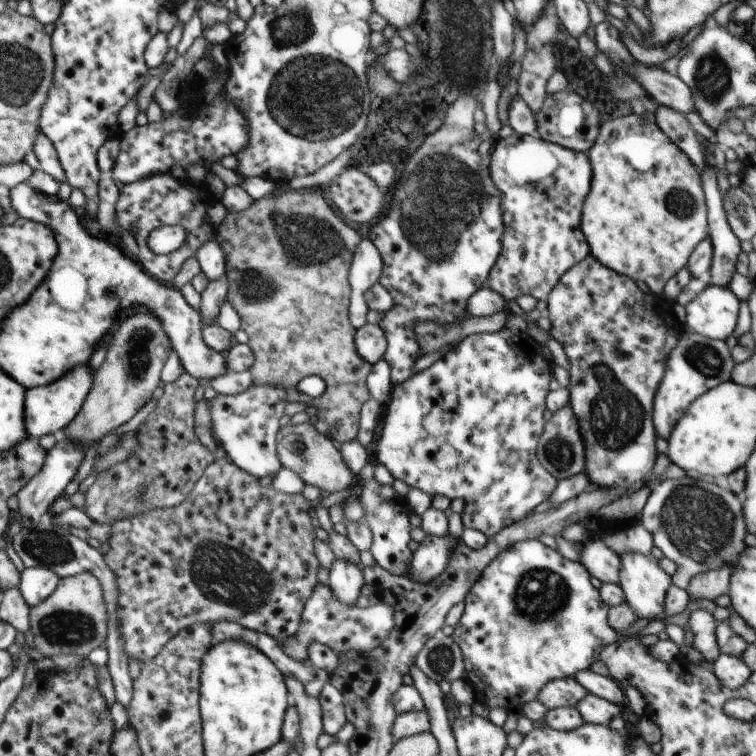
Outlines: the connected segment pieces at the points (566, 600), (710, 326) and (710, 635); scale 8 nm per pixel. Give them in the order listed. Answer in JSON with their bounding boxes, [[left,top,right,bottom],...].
[[451,539,624,711],[684,284,740,340],[688,609,721,662]]

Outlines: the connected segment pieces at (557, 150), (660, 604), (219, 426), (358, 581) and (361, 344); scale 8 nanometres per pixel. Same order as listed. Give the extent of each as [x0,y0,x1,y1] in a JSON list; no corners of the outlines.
[[486,133,592,301],[620,552,672,621],[209,384,288,478],[328,558,364,606],[354,322,387,365]]

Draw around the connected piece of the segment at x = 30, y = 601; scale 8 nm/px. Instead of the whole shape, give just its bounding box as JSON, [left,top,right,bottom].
[19,565,61,607]

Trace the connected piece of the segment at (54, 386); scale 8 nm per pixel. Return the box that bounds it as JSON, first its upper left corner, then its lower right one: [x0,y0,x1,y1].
[24,364,94,439]

